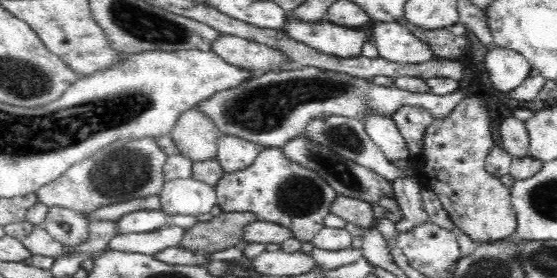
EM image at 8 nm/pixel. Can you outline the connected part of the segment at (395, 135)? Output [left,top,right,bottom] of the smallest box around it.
[362,112,409,161]

